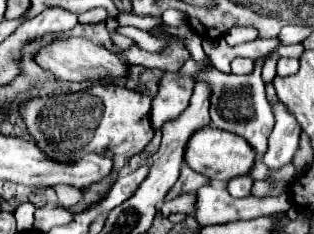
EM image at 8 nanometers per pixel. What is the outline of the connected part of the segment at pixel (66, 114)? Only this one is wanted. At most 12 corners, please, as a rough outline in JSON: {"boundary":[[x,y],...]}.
{"boundary":[[121,86],[19,108],[53,160],[115,162],[69,208],[99,202],[151,142],[149,96]]}

